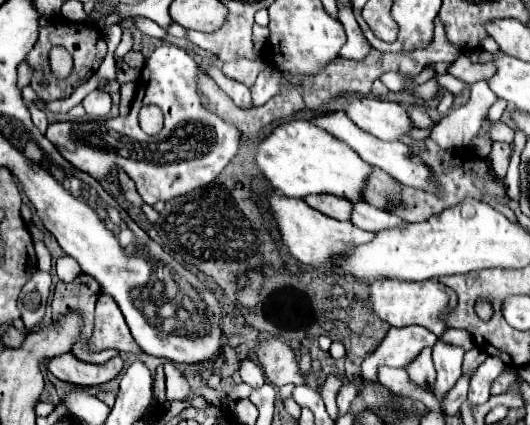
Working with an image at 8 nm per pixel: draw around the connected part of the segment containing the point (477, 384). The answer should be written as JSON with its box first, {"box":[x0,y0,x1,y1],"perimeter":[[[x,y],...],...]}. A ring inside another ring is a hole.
{"box":[468,357,504,405],"perimeter":[[[486,357],[486,361],[478,365],[478,369],[470,377],[468,399],[472,401],[472,405],[480,405],[488,401],[490,385],[502,373],[502,369],[504,369],[504,363],[498,357]]]}

